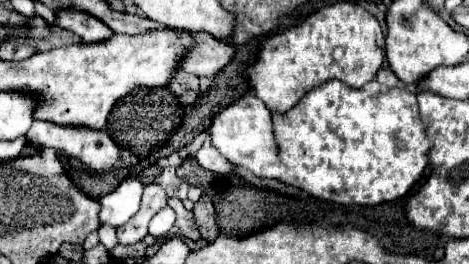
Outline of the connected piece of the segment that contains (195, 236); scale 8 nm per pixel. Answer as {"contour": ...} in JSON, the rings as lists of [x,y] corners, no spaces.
{"contour":[[[169,198],[169,206],[177,212],[177,222],[171,230],[173,236],[181,236],[181,238],[189,238],[189,240],[199,240],[199,230],[197,224],[193,220],[193,212],[185,210],[183,202],[179,198]]]}

